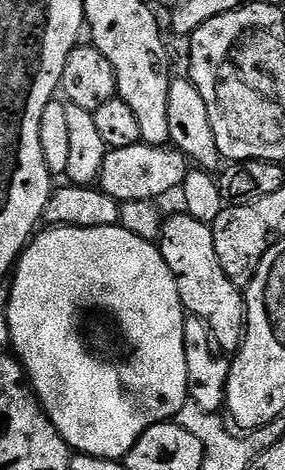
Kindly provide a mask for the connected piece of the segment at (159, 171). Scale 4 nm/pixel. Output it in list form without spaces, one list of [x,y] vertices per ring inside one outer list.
[[[141,143],[136,146],[109,149],[97,183],[100,185],[101,192],[119,202],[137,200],[158,202],[161,201],[161,196],[168,195],[173,188],[174,191],[181,189],[187,171],[188,161],[177,148]]]

